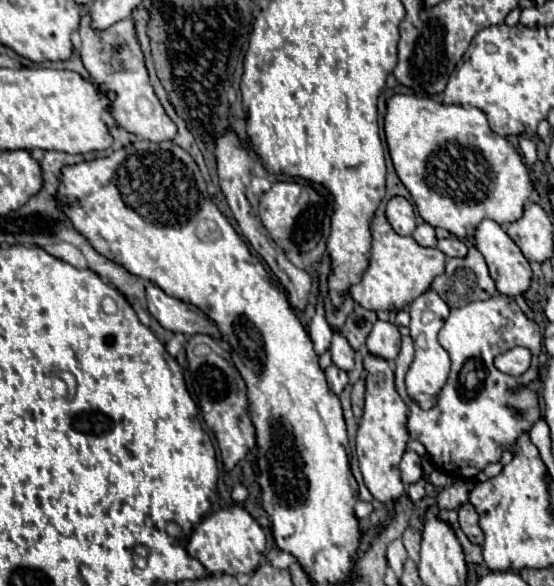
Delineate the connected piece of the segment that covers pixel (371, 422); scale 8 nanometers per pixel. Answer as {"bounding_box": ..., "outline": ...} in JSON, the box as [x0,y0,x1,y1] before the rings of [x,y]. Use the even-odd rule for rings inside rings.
{"bounding_box":[357,352,407,502],"outline":[[[371,352],[363,354],[363,366],[367,370],[367,392],[365,392],[365,408],[357,432],[357,458],[361,464],[361,474],[365,480],[365,486],[379,502],[393,502],[403,492],[405,486],[401,482],[399,462],[407,448],[407,406],[399,398],[395,390],[395,376],[391,370],[391,364],[385,358],[379,358]]]}

